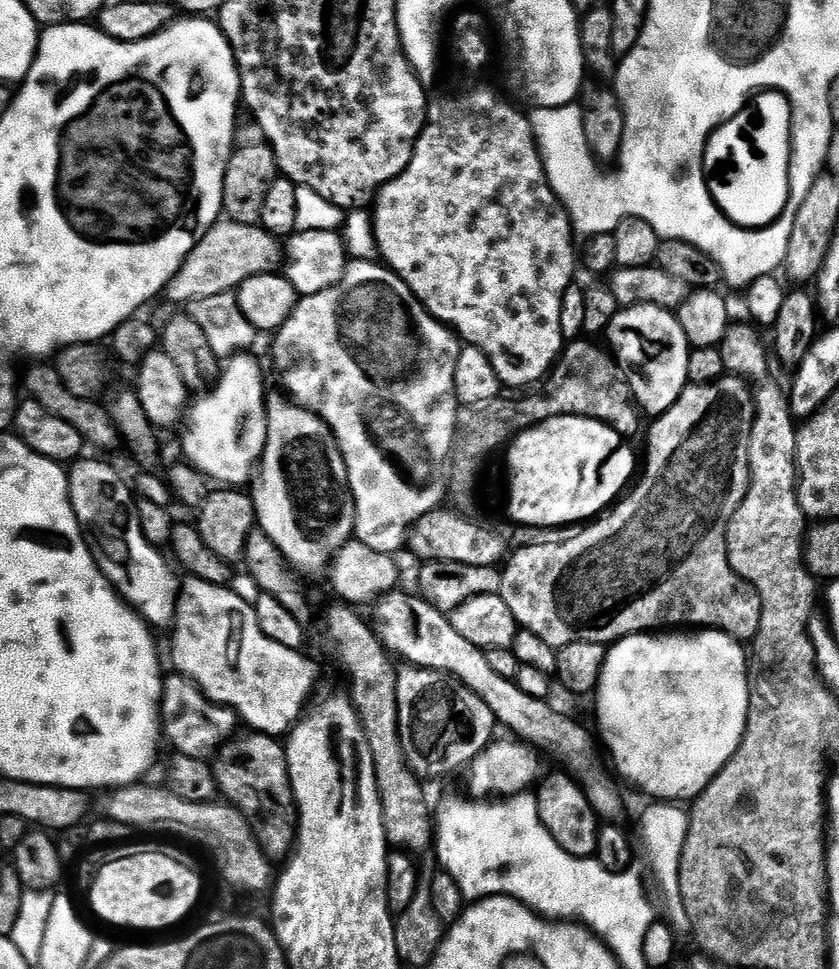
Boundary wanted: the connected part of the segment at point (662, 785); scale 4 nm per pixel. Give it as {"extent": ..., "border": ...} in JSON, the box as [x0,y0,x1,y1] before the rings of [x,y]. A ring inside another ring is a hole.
{"extent":[595,630,754,802],"border":[[[719,630],[641,634],[611,645],[610,659],[605,661],[595,697],[600,707],[600,724],[608,731],[612,756],[620,760],[625,778],[652,796],[648,798],[656,802],[695,801],[734,758],[748,730],[748,711],[754,699],[753,685],[748,685],[748,656],[744,648],[741,641]]]}

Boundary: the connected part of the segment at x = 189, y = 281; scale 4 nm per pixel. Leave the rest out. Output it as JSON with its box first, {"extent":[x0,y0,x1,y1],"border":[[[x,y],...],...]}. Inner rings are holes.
{"extent":[166,218,282,306],"border":[[[221,218],[212,225],[202,239],[196,241],[194,250],[182,262],[178,274],[170,278],[166,289],[166,297],[172,304],[184,304],[190,306],[202,298],[214,298],[214,294],[222,294],[239,288],[246,278],[252,278],[263,272],[276,272],[282,262],[282,244],[271,232],[267,232],[262,226],[254,224],[239,224],[227,218]]]}

